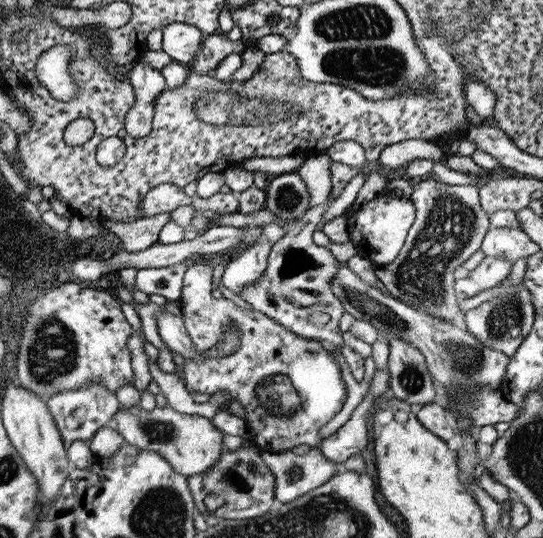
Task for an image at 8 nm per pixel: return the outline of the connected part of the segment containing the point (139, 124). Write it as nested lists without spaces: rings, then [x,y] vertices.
[[[142,58],[130,67],[128,79],[135,95],[135,102],[123,117],[123,130],[133,138],[150,132],[155,97],[165,88],[165,81],[157,69],[146,65]]]

